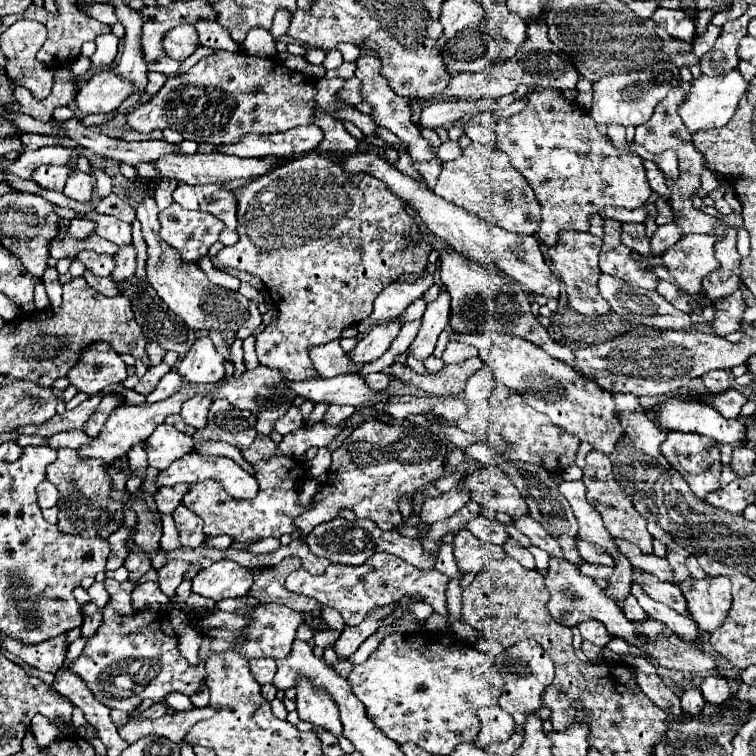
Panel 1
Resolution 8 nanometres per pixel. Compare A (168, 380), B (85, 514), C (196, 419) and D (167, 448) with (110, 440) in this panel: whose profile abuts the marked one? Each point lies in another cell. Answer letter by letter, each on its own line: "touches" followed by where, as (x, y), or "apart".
A: touches (168, 396)
B: touches (92, 456)
C: touches (186, 400)
D: touches (153, 430)

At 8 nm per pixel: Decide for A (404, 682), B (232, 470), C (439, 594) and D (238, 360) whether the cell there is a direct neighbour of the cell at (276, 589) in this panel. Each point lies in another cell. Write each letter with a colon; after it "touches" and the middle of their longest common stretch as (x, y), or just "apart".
A: apart
B: apart
C: touches (298, 592)
D: apart

